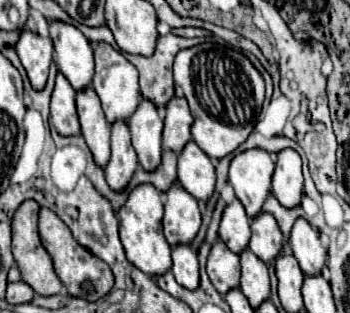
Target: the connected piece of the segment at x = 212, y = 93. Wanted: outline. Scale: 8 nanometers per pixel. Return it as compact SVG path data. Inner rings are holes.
M199 44L181 50L175 56L173 78L195 118L191 126L193 140L209 158L221 160L247 140L265 100L265 82L241 52L219 44Z

